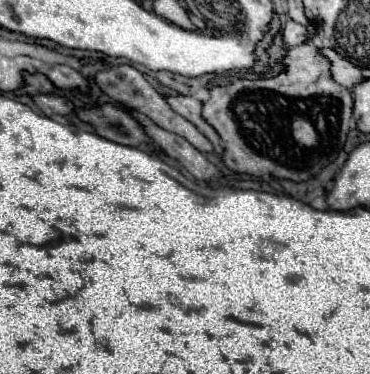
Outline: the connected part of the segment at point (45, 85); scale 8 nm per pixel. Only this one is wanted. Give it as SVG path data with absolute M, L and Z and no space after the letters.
M24 73L24 81L26 81L26 89L22 91L16 91L16 93L28 93L28 95L34 95L34 93L54 93L56 87L42 75L28 75Z

